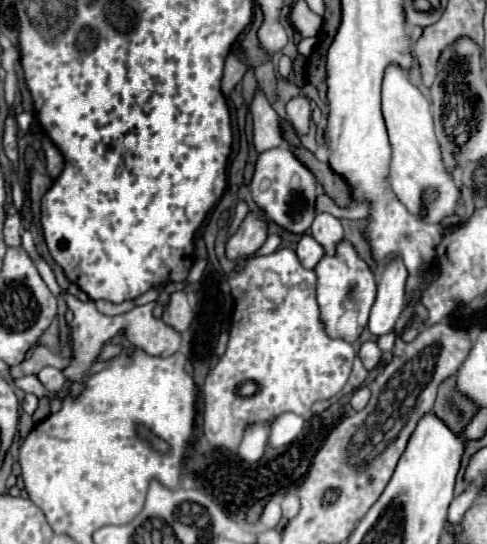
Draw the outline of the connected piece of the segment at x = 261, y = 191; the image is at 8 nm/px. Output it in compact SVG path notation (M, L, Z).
M288 145L268 149L258 155L256 171L250 181L252 199L264 209L266 217L276 221L280 227L302 235L314 217L314 199L316 199L316 179L308 167L304 167Z

